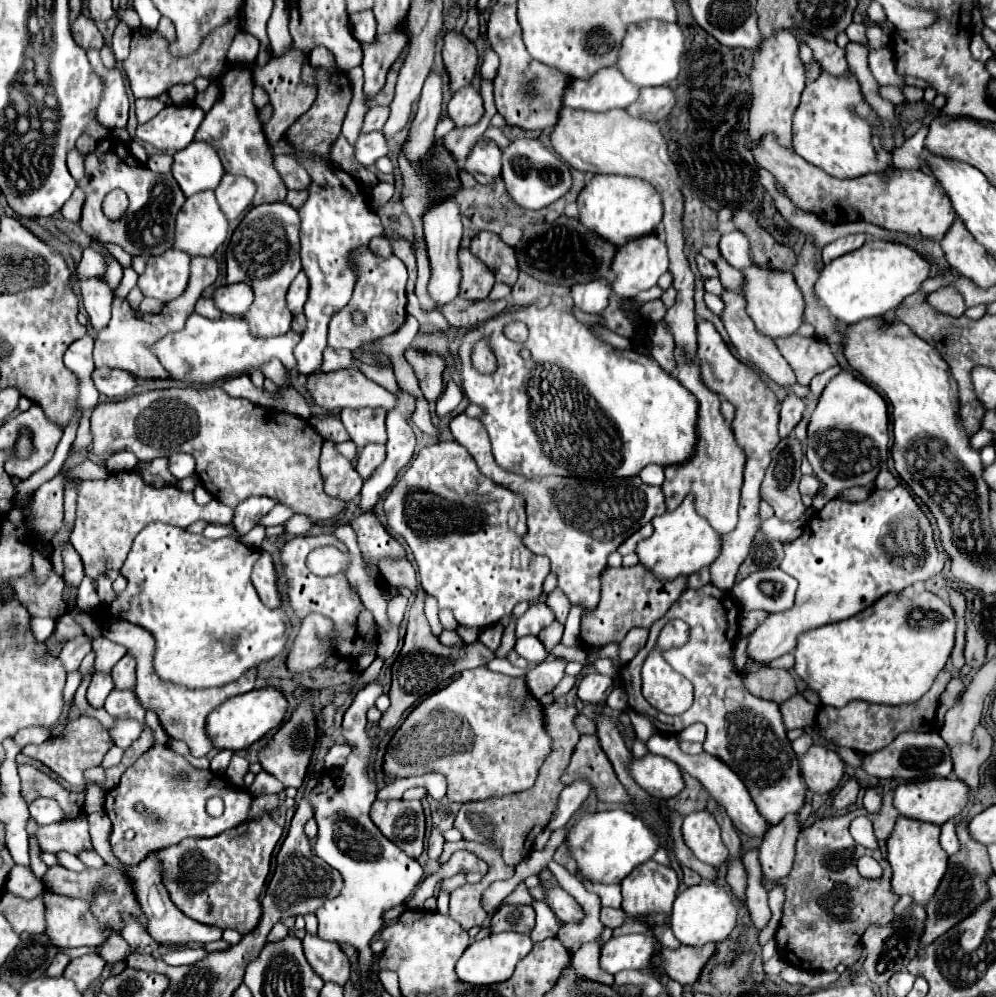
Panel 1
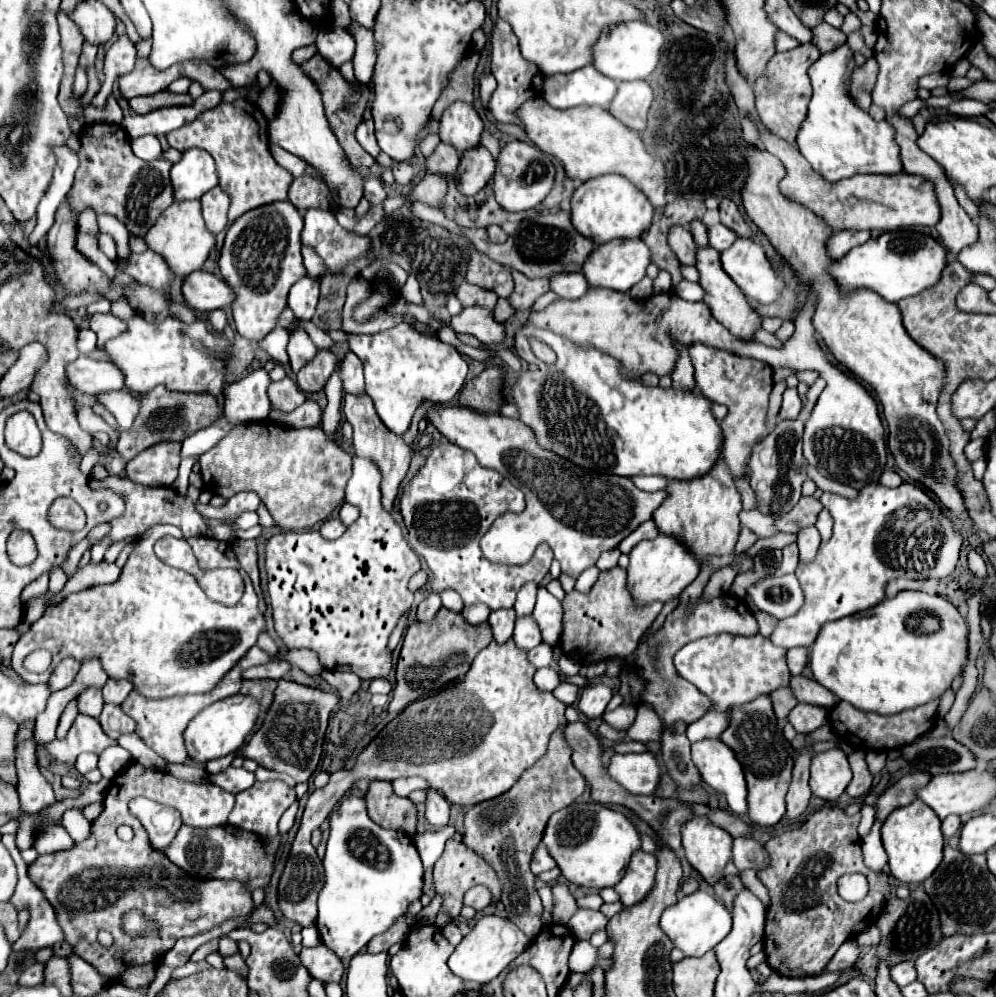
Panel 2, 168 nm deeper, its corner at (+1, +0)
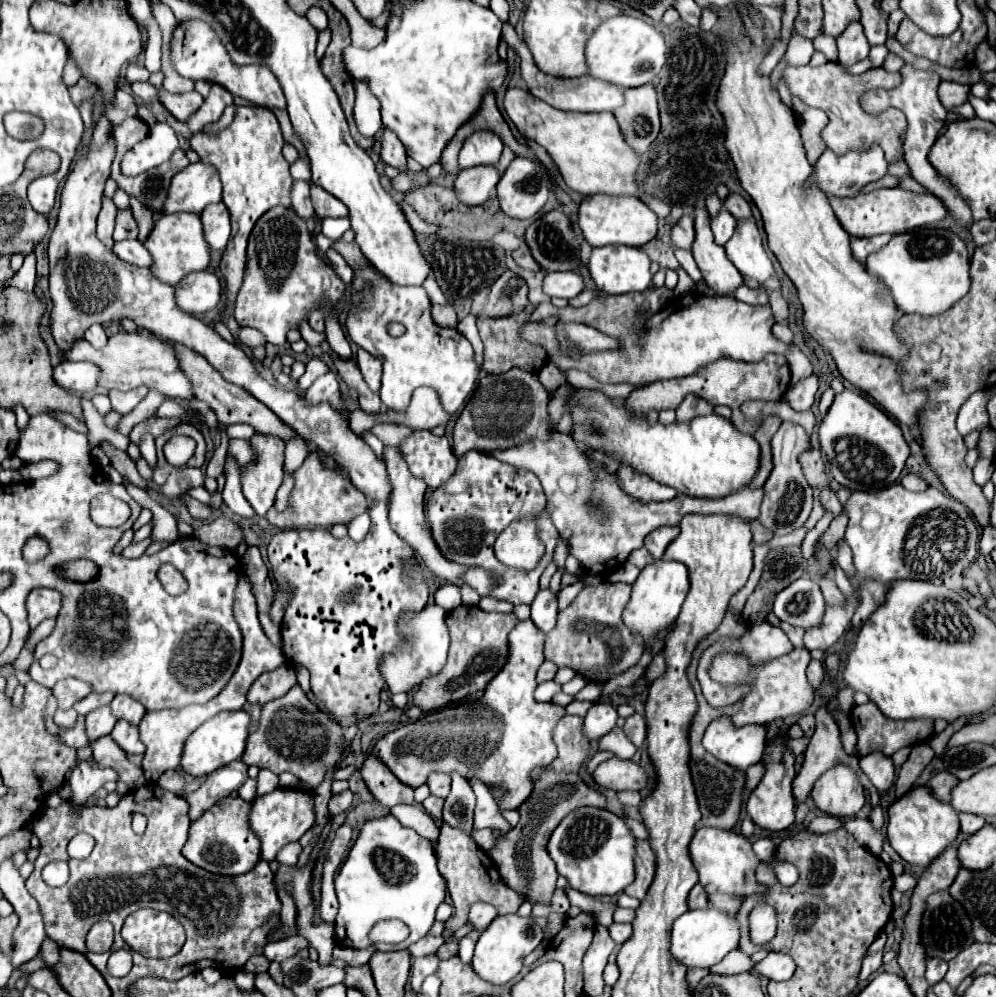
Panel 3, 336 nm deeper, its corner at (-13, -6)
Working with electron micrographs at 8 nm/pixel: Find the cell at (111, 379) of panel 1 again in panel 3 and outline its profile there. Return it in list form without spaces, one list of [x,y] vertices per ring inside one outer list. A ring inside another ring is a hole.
[[[62,362],[52,372],[54,384],[74,394],[92,392],[98,384],[98,376],[100,370],[96,370],[90,362]]]

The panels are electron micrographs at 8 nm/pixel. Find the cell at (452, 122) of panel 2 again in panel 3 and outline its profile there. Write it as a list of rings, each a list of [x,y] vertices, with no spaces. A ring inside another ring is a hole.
[[[488,130],[476,132],[466,138],[462,150],[460,150],[460,168],[472,168],[472,166],[496,166],[500,160],[504,144],[500,138]]]

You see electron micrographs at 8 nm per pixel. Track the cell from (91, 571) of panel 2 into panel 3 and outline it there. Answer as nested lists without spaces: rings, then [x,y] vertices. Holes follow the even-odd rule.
[[[144,538],[144,540],[140,540],[136,544],[130,544],[128,548],[124,548],[122,554],[128,556],[128,558],[138,558],[138,556],[144,554],[144,550],[150,546],[150,542],[152,542],[152,538]]]

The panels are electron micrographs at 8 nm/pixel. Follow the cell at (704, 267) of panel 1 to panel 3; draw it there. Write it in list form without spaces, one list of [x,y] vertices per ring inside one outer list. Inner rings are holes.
[[[684,214],[674,226],[672,226],[672,244],[684,250],[690,250],[692,246],[692,238],[694,238],[694,226],[692,226],[692,216]]]

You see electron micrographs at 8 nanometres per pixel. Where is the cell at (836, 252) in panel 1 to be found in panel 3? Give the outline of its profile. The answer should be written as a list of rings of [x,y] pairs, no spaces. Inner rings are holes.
[[[880,234],[880,236],[872,236],[872,238],[852,238],[850,240],[852,256],[862,264],[862,262],[866,262],[866,258],[870,254],[878,252],[880,248],[884,248],[890,238],[892,238],[890,234]]]

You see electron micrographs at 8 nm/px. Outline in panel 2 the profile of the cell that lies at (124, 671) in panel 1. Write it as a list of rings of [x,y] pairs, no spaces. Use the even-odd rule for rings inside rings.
[[[110,678],[106,682],[106,686],[102,688],[104,694],[104,702],[112,702],[112,704],[122,704],[122,700],[130,694],[132,690],[132,682],[126,678]]]

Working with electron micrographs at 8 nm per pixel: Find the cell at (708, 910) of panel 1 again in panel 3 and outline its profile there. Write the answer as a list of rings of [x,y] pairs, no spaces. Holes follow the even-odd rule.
[[[710,906],[706,910],[688,910],[672,926],[670,954],[676,962],[684,964],[686,968],[710,968],[718,964],[732,948],[736,948],[738,940],[740,926],[736,920],[730,920],[726,914],[720,914]]]

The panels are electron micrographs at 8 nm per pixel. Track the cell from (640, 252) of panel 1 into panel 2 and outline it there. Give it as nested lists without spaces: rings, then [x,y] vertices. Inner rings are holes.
[[[612,240],[606,244],[600,244],[594,250],[594,256],[586,260],[584,264],[584,276],[590,286],[610,288],[616,292],[630,292],[634,284],[638,284],[646,276],[646,268],[652,264],[652,252],[650,248],[640,240]]]

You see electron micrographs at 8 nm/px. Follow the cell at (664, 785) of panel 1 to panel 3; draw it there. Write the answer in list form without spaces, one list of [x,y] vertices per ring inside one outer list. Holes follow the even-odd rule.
[[[610,758],[598,764],[592,778],[598,786],[610,790],[642,790],[646,786],[646,772],[632,760]]]

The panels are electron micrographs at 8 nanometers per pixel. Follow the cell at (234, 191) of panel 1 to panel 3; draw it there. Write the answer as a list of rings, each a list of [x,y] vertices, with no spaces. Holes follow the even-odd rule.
[[[218,202],[218,204],[208,206],[202,214],[200,214],[200,220],[202,220],[204,240],[206,240],[208,248],[210,250],[224,250],[224,246],[230,240],[228,208],[222,202]]]

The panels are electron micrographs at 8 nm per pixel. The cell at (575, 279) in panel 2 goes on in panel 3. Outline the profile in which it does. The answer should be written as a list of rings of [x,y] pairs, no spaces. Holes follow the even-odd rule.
[[[546,272],[542,280],[542,290],[550,298],[574,298],[584,290],[584,282],[576,272]]]

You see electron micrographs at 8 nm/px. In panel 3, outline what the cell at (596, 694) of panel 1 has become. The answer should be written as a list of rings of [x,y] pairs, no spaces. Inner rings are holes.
[[[596,702],[584,718],[584,736],[588,742],[594,742],[608,734],[616,726],[616,706],[612,702]]]

